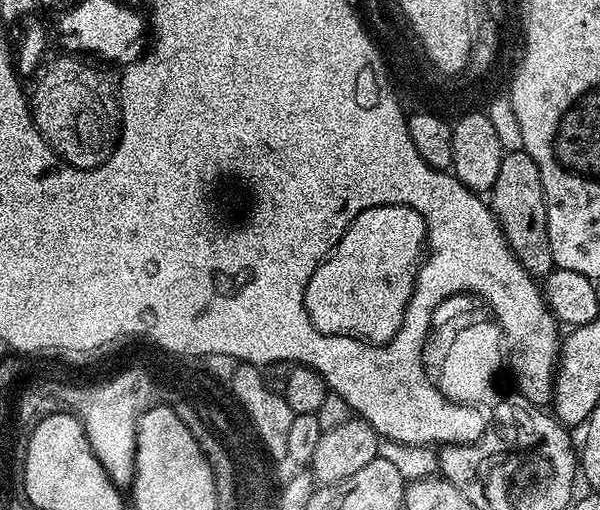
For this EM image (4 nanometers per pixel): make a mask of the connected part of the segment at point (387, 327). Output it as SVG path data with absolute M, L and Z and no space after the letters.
M402 204L371 207L353 217L343 238L316 267L304 291L311 324L327 336L355 336L371 344L384 344L392 340L401 328L405 308L416 285L416 273L422 262L427 243L425 220L412 207Z

